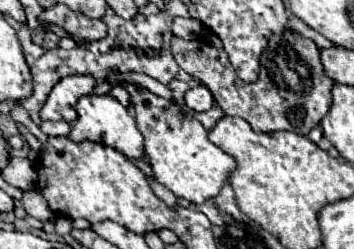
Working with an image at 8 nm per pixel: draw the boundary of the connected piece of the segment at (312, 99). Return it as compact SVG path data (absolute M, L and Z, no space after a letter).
M286 29L282 35L274 35L260 57L260 77L254 83L244 83L232 63L228 61L224 49L218 49L202 39L184 41L182 37L172 37L171 51L176 63L200 79L214 95L214 101L224 109L226 115L246 119L254 131L274 133L274 131L294 131L308 135L312 127L328 113L332 97L330 91L336 85L322 67L320 51L312 39Z

